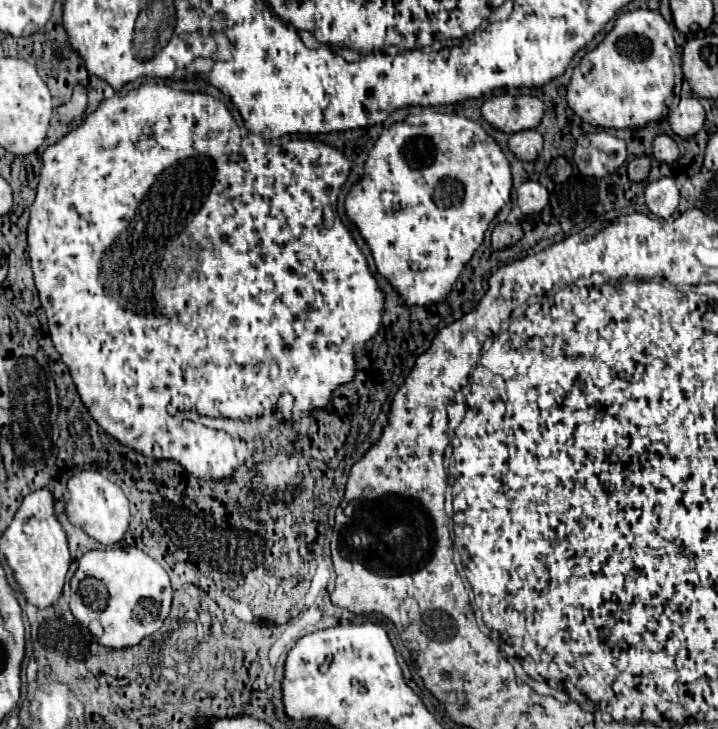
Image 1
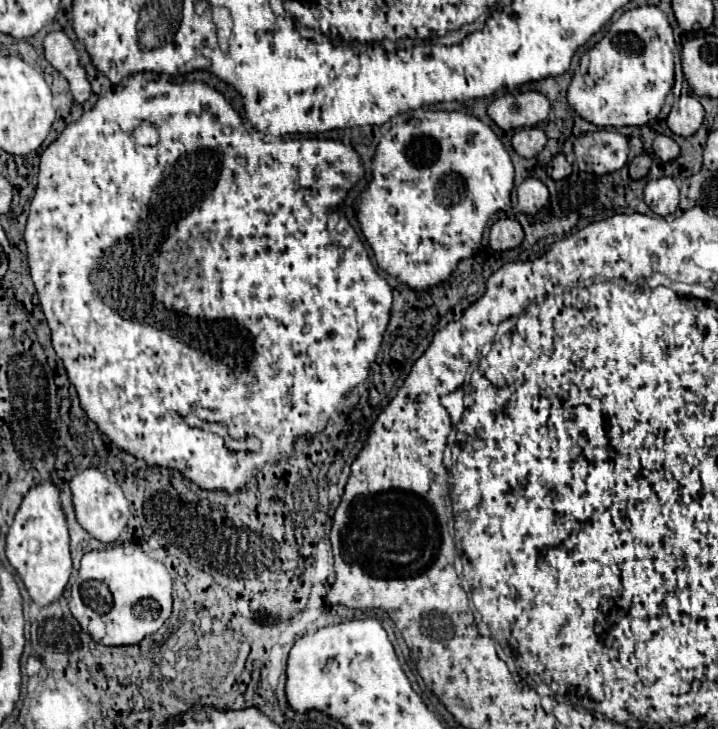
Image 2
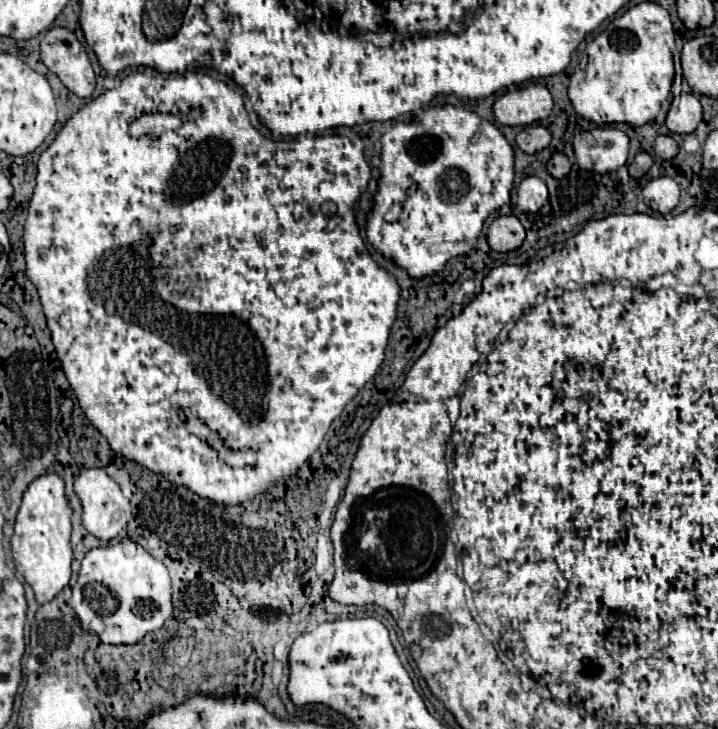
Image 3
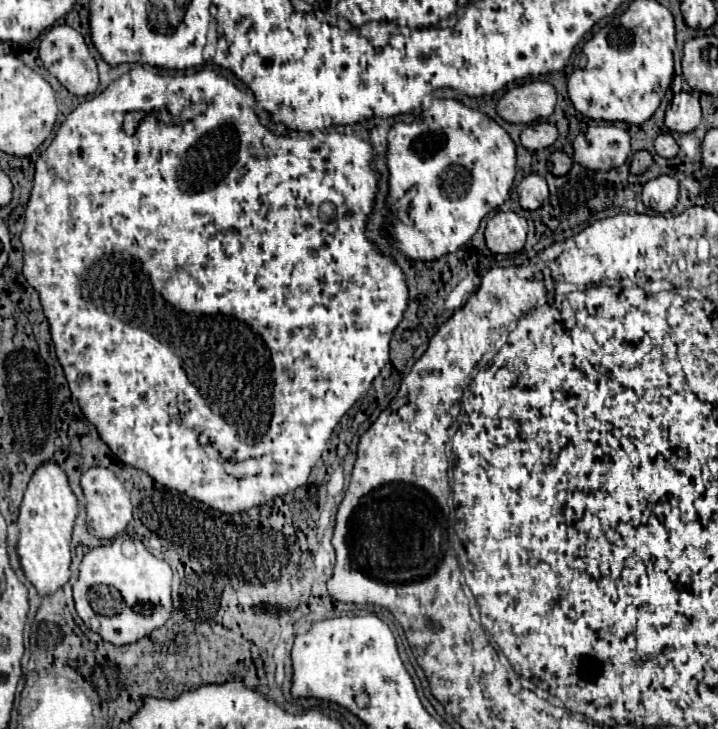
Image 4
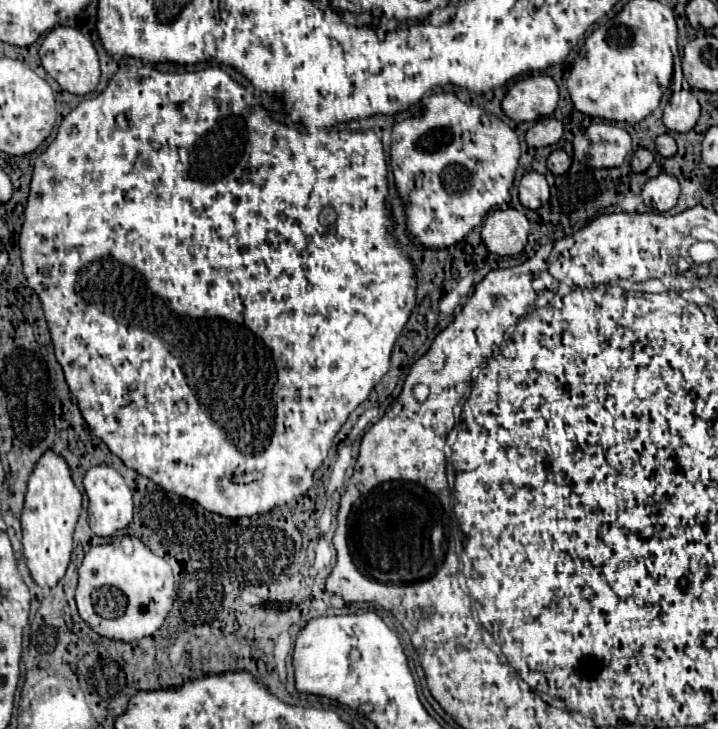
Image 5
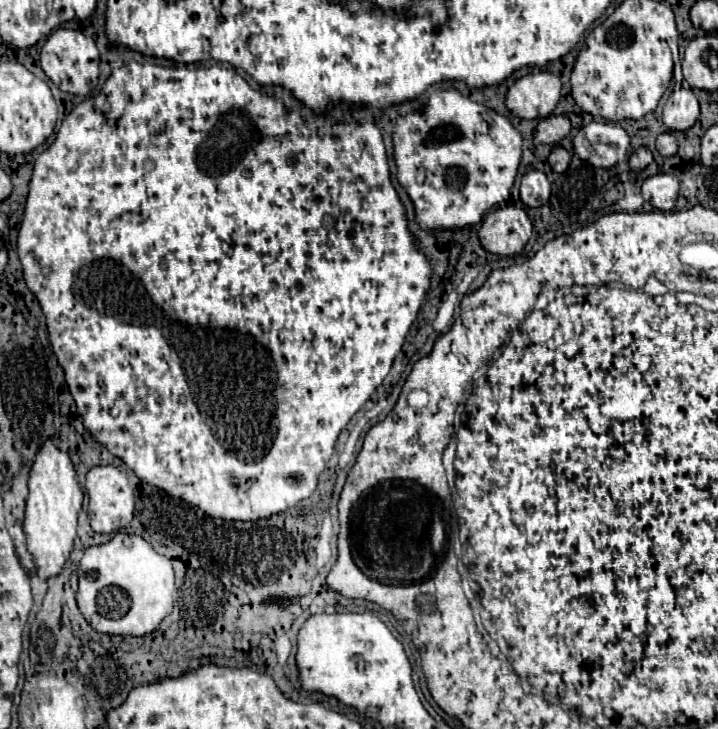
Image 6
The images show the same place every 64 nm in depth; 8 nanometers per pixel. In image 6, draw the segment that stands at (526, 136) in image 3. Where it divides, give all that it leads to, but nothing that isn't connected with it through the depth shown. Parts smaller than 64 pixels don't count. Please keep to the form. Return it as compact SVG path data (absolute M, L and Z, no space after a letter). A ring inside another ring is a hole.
M566 116L542 118L534 130L534 144L558 144L570 132L570 120Z

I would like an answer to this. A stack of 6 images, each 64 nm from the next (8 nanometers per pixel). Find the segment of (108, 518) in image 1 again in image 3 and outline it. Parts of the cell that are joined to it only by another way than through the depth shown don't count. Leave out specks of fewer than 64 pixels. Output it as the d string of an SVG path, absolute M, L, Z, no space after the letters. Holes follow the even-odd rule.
M100 468L82 470L80 476L74 480L74 492L82 504L82 524L98 540L110 542L112 538L116 538L126 528L128 520L132 518L128 498L122 494L120 486Z

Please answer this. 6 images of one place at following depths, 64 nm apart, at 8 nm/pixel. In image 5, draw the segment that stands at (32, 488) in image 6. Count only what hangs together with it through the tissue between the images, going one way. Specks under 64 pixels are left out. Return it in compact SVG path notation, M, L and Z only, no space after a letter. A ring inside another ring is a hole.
M46 452L28 480L28 492L20 516L22 546L24 546L22 554L26 558L30 576L38 586L52 588L64 578L66 568L70 564L72 534L80 510L82 510L82 494L72 482L68 464L64 462L62 456Z

